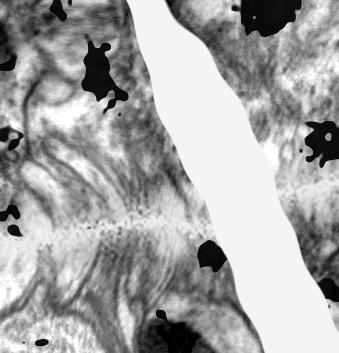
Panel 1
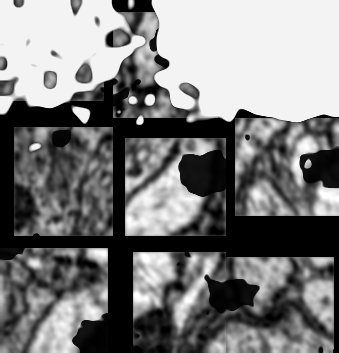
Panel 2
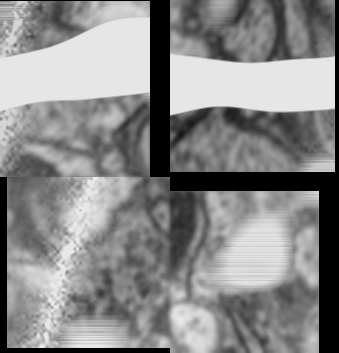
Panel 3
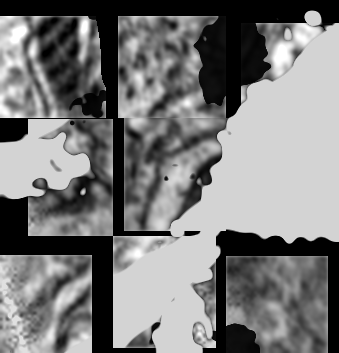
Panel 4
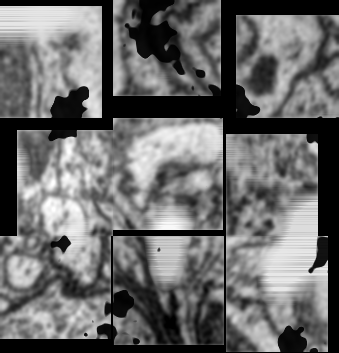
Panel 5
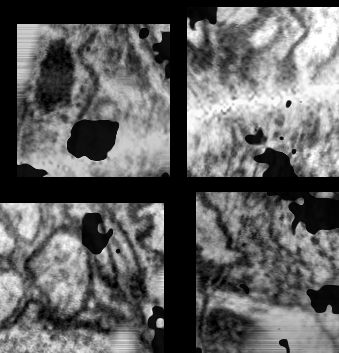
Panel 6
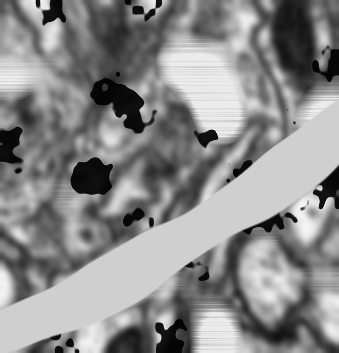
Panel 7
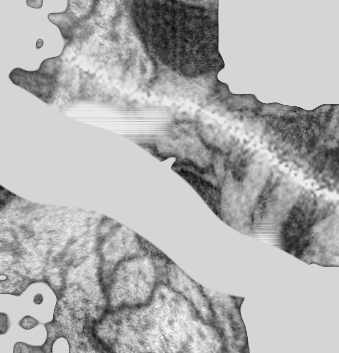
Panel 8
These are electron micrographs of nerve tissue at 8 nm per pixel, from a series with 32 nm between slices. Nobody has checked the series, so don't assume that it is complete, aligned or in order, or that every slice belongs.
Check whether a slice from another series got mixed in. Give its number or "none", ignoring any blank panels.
8

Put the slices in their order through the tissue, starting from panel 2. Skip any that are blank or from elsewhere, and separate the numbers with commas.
2, 1, 6, 7, 4, 3, 5

